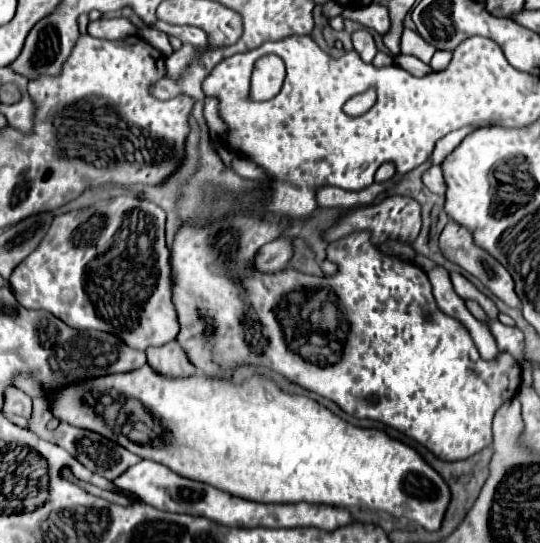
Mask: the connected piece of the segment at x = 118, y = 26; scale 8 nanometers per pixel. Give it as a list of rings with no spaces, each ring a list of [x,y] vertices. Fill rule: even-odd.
[[[111,18],[111,20],[97,20],[89,22],[89,34],[95,38],[105,38],[105,40],[121,40],[127,36],[137,34],[137,26],[131,24],[127,18]]]

